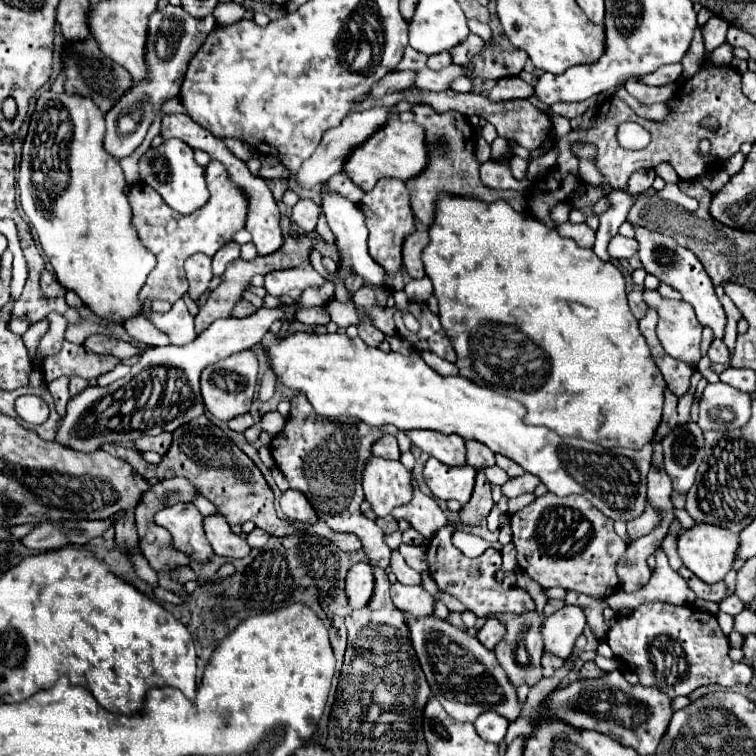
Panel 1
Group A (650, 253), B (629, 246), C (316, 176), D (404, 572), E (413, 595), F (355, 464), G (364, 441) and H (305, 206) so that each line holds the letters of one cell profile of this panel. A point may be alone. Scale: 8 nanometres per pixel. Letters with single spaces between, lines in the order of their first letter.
A
B
C
D
E
F G
H

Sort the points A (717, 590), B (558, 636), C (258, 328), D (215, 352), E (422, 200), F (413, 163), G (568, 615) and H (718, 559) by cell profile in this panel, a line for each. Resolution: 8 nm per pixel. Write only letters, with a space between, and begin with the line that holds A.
A
B G
C D
E
F
H

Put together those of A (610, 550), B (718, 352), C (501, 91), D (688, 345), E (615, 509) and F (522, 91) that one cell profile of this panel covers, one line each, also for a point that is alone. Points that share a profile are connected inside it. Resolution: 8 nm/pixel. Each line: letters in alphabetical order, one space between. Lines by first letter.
A
B
C F
D
E

